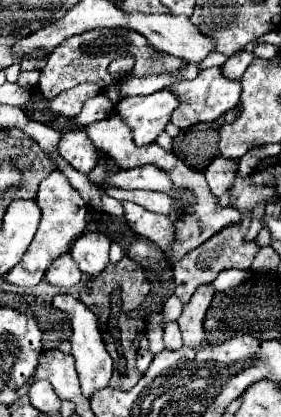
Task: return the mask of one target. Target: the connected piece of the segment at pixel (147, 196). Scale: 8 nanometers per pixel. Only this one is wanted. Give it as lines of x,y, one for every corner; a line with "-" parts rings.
115,189
115,199
125,203
125,201
133,201
141,207
145,207
147,211
153,213
163,213
163,215
171,215
173,211
173,199
169,195
157,193
157,191
123,191
123,189

